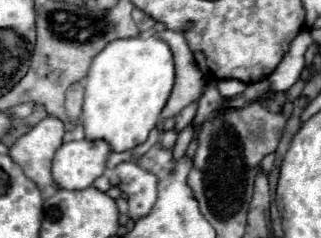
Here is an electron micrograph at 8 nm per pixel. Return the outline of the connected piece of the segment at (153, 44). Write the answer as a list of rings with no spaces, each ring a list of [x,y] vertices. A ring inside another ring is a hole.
[[[158,35],[118,39],[94,57],[86,77],[82,125],[86,137],[110,141],[112,151],[132,149],[148,139],[174,87],[174,59]]]

